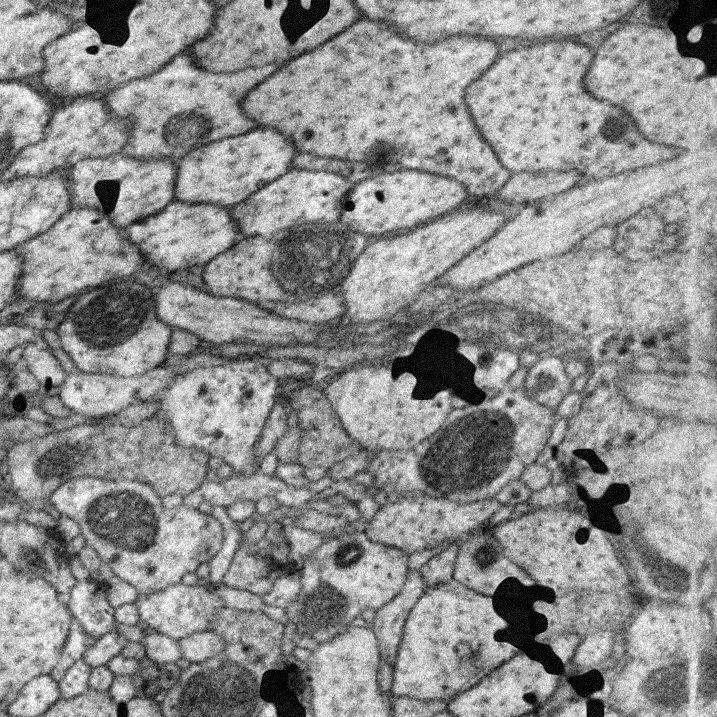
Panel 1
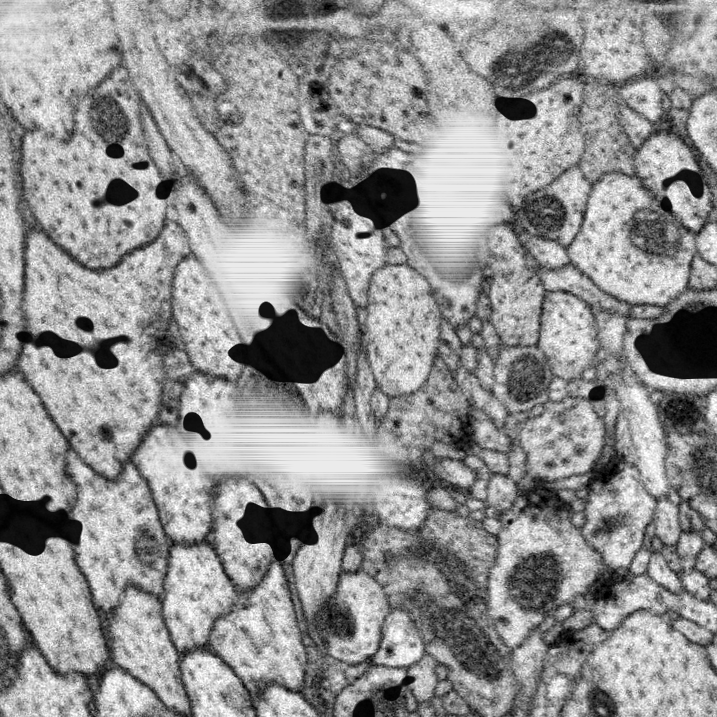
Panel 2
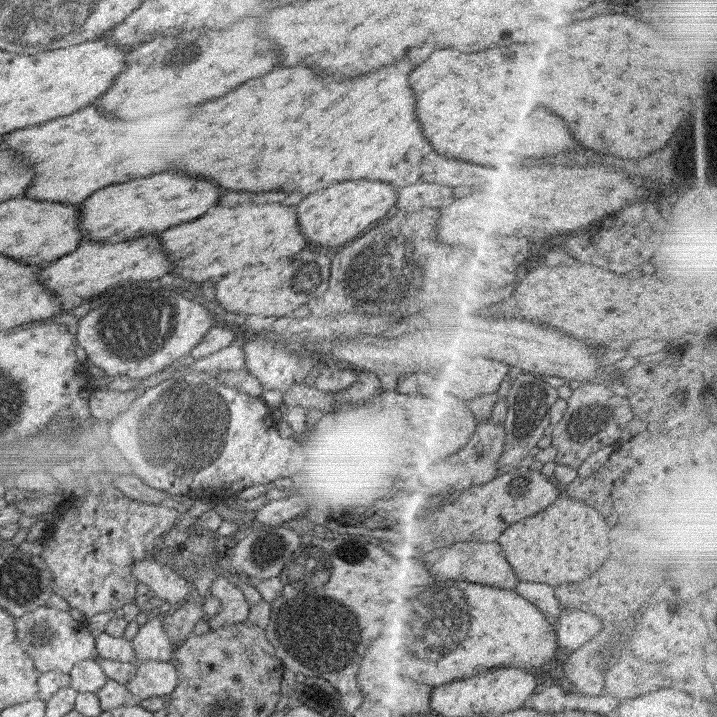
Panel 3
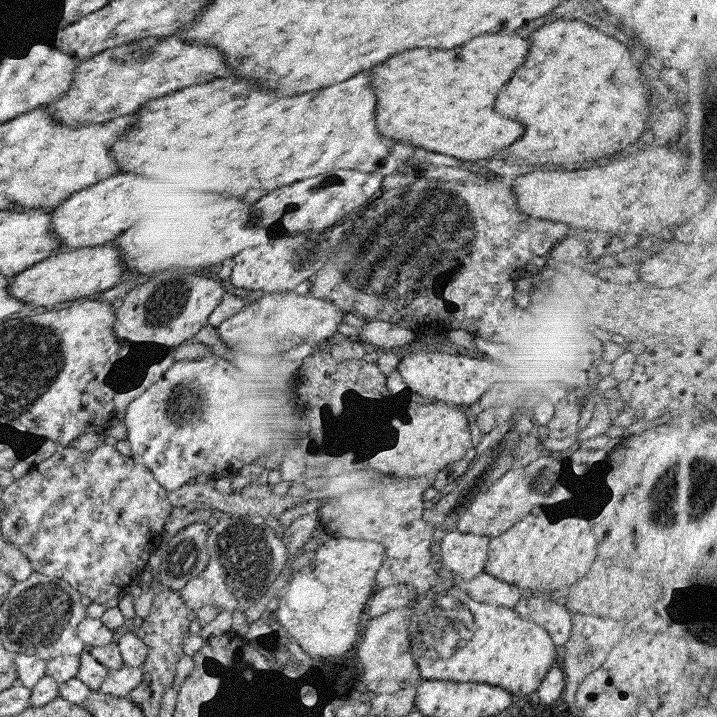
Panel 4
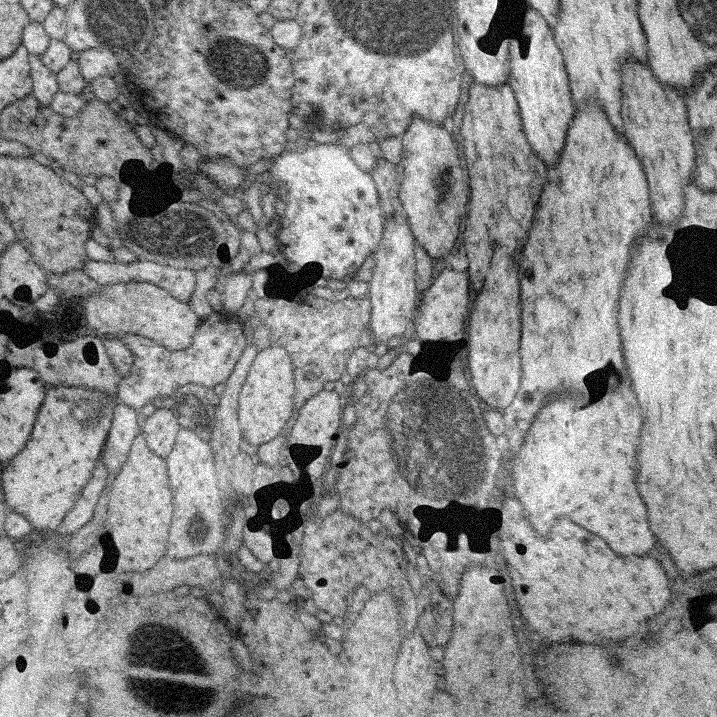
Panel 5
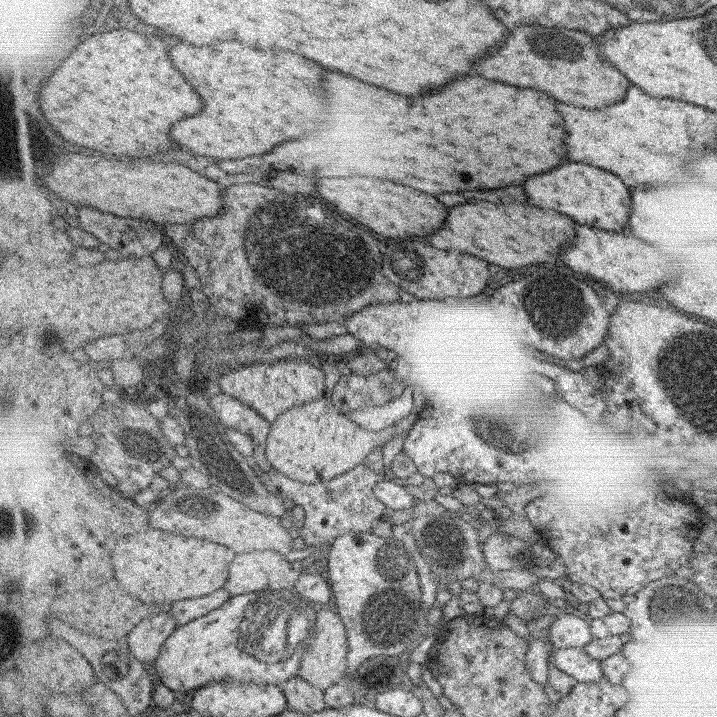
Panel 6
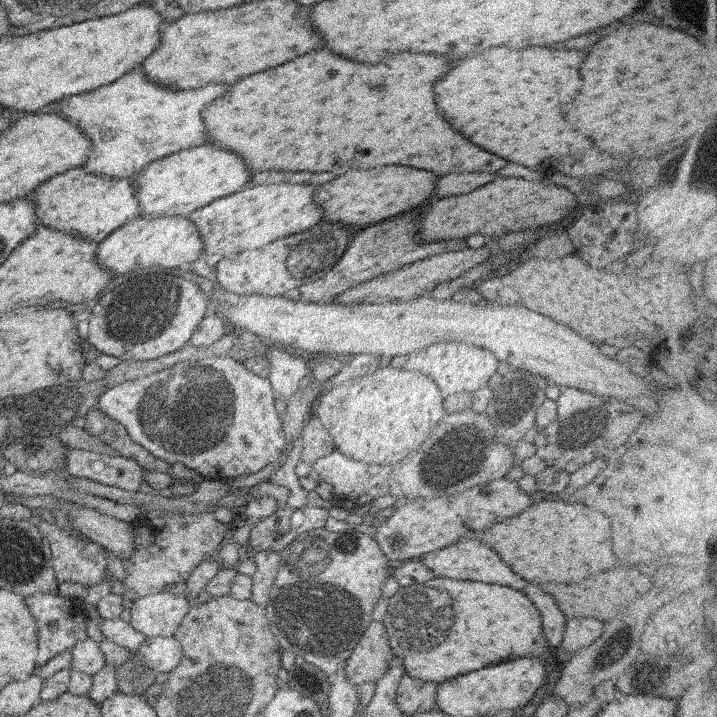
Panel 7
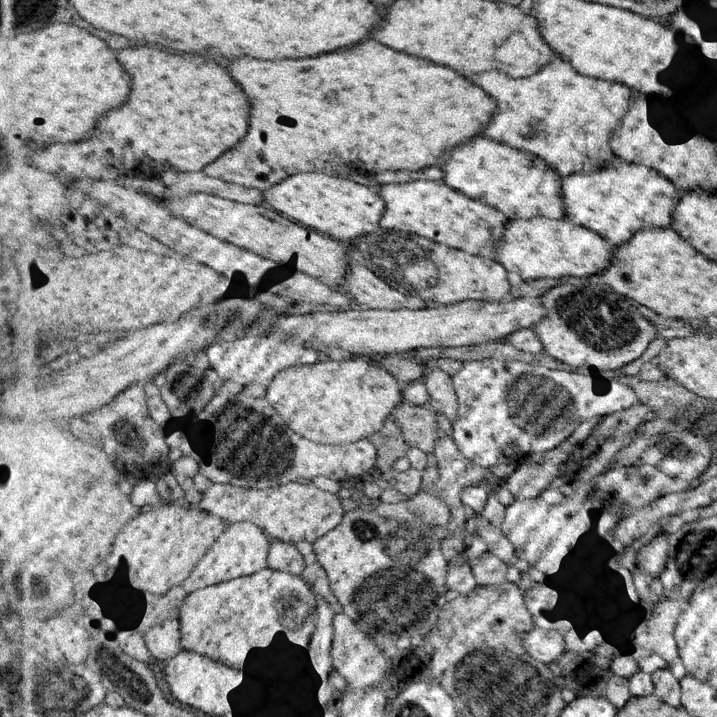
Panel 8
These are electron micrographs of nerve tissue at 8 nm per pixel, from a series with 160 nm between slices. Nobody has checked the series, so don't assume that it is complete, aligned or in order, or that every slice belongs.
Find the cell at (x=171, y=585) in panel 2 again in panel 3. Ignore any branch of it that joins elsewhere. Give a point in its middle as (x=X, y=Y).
(x=33, y=233)

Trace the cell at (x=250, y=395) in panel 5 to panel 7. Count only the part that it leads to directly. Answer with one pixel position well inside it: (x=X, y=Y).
(x=386, y=419)

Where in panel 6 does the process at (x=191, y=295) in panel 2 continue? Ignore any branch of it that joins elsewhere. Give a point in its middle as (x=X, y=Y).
(x=395, y=210)

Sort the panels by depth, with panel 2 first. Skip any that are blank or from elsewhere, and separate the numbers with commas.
2, 1, 8, 7, 3, 6, 4, 5

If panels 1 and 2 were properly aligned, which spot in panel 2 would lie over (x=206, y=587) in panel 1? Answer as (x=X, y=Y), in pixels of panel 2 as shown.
(x=597, y=494)

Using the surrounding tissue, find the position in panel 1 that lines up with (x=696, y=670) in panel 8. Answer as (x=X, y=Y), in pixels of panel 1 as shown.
(x=39, y=666)

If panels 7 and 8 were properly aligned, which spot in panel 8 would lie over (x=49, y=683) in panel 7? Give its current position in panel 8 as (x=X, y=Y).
(x=672, y=689)

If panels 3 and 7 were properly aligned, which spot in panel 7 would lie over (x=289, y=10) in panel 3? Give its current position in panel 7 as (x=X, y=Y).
(x=290, y=7)

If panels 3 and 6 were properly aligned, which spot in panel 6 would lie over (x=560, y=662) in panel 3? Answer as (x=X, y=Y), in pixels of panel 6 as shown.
(x=158, y=677)

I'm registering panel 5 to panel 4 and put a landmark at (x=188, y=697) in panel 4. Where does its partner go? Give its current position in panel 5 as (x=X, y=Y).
(x=32, y=165)

